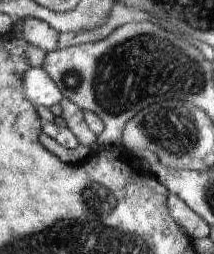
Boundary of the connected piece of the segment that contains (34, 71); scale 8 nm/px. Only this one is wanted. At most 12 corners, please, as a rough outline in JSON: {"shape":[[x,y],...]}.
{"shape":[[29,67],[23,87],[35,107],[50,108],[63,92],[45,69]]}

